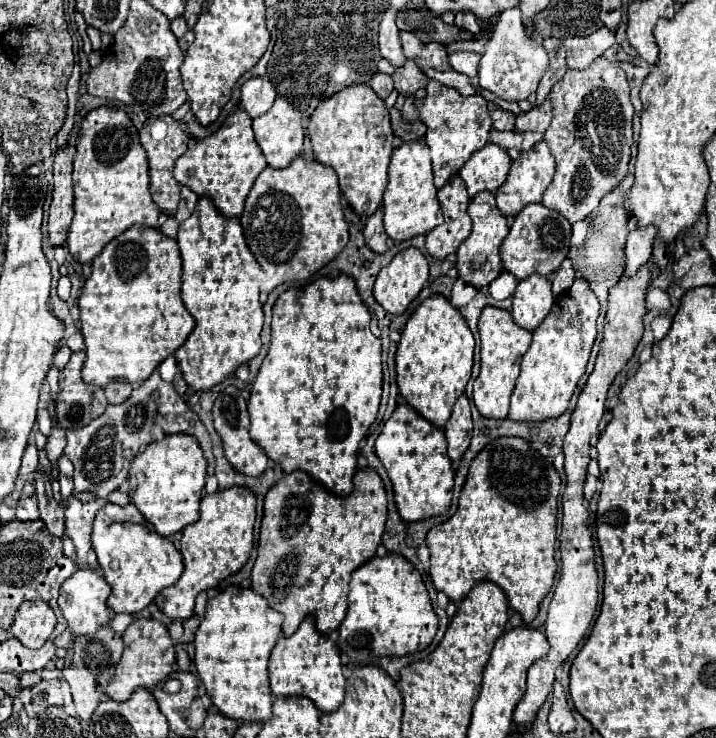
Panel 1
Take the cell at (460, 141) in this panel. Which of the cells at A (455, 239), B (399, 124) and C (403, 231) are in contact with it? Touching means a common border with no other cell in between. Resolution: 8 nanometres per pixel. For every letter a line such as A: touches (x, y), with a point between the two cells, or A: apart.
A: touches (447, 180)
B: touches (415, 121)
C: touches (431, 163)

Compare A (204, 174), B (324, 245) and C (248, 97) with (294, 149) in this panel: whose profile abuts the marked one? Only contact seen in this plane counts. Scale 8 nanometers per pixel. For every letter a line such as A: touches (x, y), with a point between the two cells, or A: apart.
A: touches (258, 144)
B: touches (286, 166)
C: touches (268, 110)

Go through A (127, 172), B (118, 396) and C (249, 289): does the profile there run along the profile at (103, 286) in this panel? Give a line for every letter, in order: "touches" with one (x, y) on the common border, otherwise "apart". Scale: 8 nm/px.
A: touches (120, 234)
B: touches (119, 381)
C: touches (181, 297)

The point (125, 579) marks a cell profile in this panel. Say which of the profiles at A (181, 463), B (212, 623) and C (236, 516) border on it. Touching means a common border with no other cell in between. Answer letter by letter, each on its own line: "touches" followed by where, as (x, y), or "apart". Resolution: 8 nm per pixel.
A: touches (147, 521)
B: apart
C: touches (177, 579)

